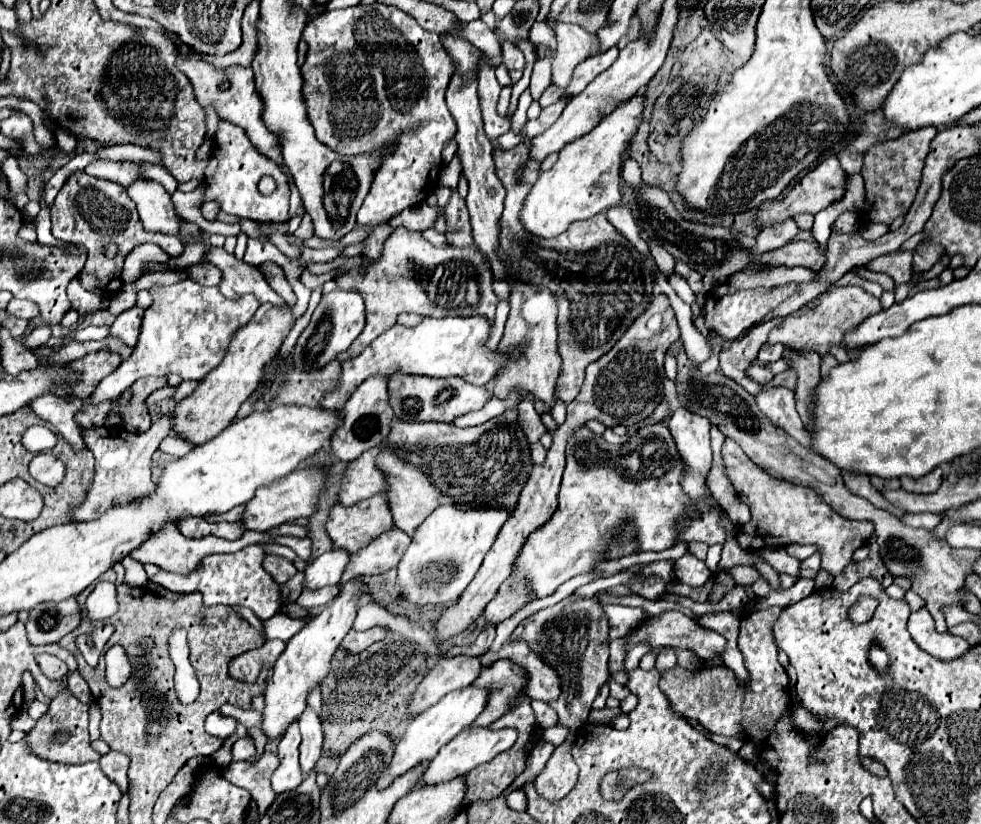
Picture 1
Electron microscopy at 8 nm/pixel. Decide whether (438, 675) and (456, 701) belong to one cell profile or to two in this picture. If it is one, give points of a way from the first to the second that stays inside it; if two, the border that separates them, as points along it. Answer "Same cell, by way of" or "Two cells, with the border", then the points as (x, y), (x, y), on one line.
Two cells, with the border (412, 717), (422, 714), (431, 706), (437, 704), (443, 696), (472, 685)

